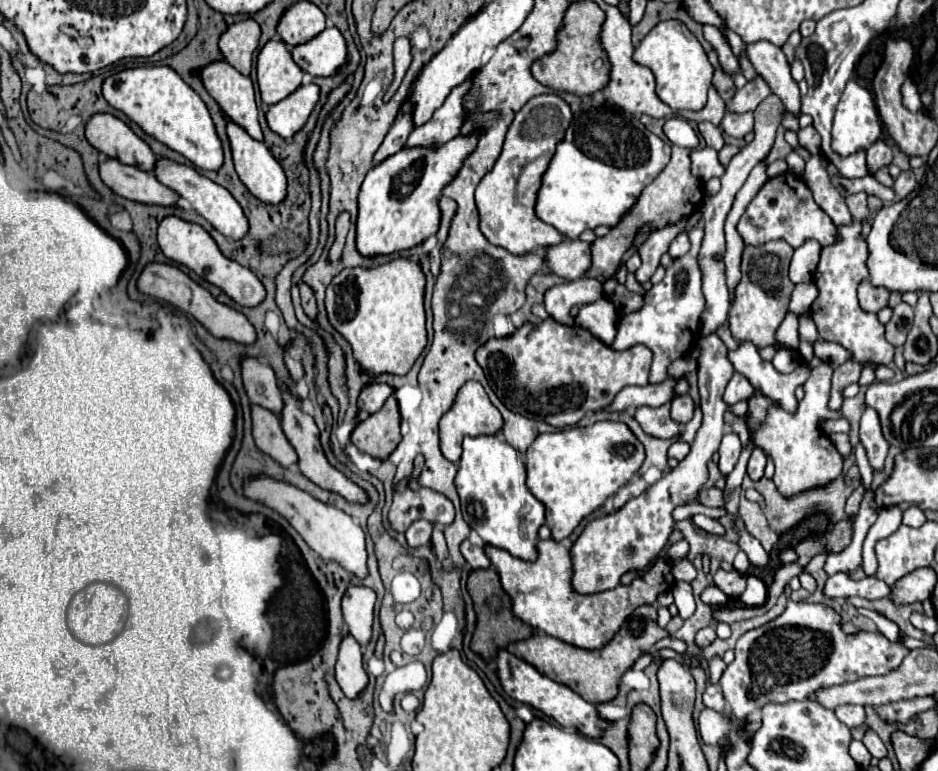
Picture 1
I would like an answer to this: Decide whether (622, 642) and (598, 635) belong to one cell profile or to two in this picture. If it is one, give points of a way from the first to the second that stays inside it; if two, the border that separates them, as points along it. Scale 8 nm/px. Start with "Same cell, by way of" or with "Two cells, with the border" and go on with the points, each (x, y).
Two cells, with the border (544, 633), (580, 648), (587, 648), (588, 650), (600, 649), (614, 637), (614, 634), (618, 632), (626, 618), (638, 606), (655, 604)

